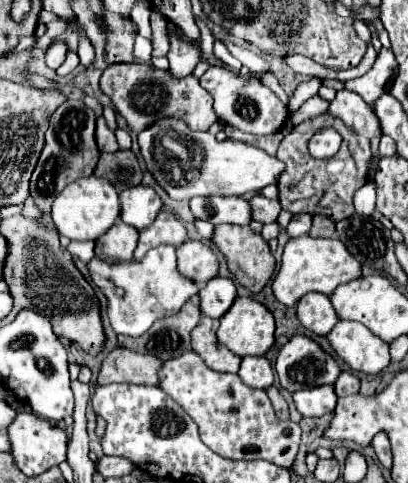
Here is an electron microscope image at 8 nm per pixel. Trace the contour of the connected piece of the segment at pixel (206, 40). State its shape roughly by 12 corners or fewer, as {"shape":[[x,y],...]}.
{"shape":[[195,17],[201,31],[203,57],[213,57],[213,35],[205,21]]}

